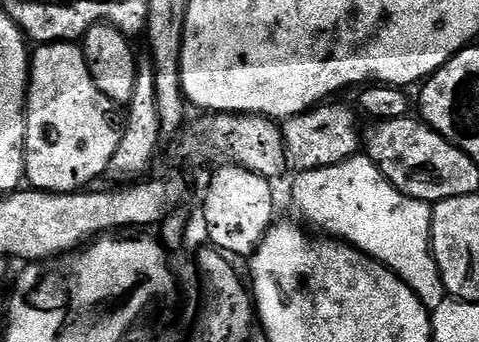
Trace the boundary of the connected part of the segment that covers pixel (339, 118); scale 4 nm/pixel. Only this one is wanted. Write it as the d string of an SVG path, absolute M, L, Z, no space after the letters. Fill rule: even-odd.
M331 101L320 105L304 115L295 115L282 124L286 143L287 162L296 172L312 171L329 165L337 165L353 158L361 151L361 128L355 115L347 107Z

